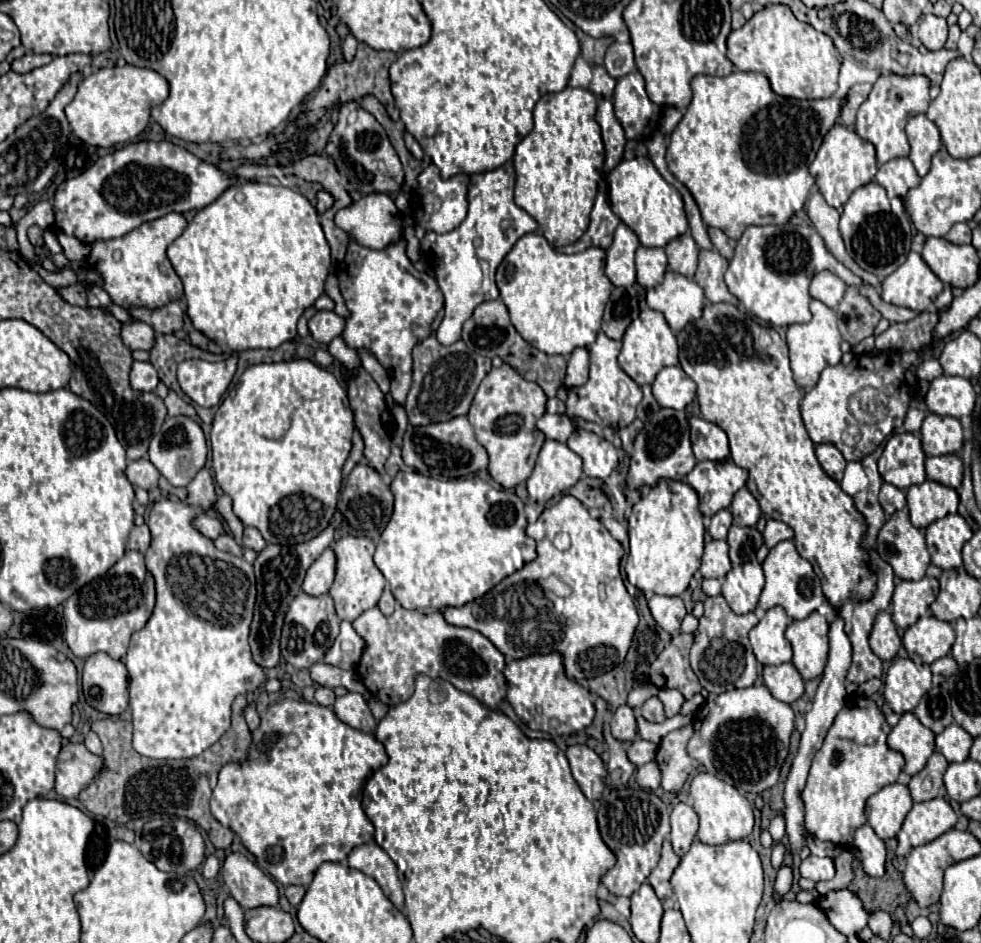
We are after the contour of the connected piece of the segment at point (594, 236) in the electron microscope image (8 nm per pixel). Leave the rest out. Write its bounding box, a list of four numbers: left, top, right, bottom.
[559,189,619,253]

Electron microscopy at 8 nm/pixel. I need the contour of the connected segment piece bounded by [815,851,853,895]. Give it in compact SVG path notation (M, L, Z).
M843 851L837 859L835 859L835 877L829 881L819 881L815 885L815 889L819 891L819 895L825 895L831 889L841 889L841 887L849 887L849 883L853 881L853 873L851 873L851 853Z

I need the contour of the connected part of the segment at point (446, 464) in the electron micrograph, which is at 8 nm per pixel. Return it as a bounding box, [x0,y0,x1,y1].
[403,417,487,479]

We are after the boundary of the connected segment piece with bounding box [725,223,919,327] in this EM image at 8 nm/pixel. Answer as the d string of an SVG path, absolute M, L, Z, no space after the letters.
M751 225L745 229L741 239L737 241L735 257L729 263L729 269L725 273L725 283L729 291L745 305L747 311L751 311L755 317L761 321L773 325L773 327L789 327L793 323L807 323L811 319L809 311L809 283L817 271L839 271L839 277L847 285L859 285L865 297L871 301L871 305L887 319L893 323L903 323L911 321L917 311L911 311L907 307L897 307L885 303L879 293L871 287L865 285L863 281L853 275L845 265L841 265L825 247L821 235L815 231L811 225L765 225L757 227Z

